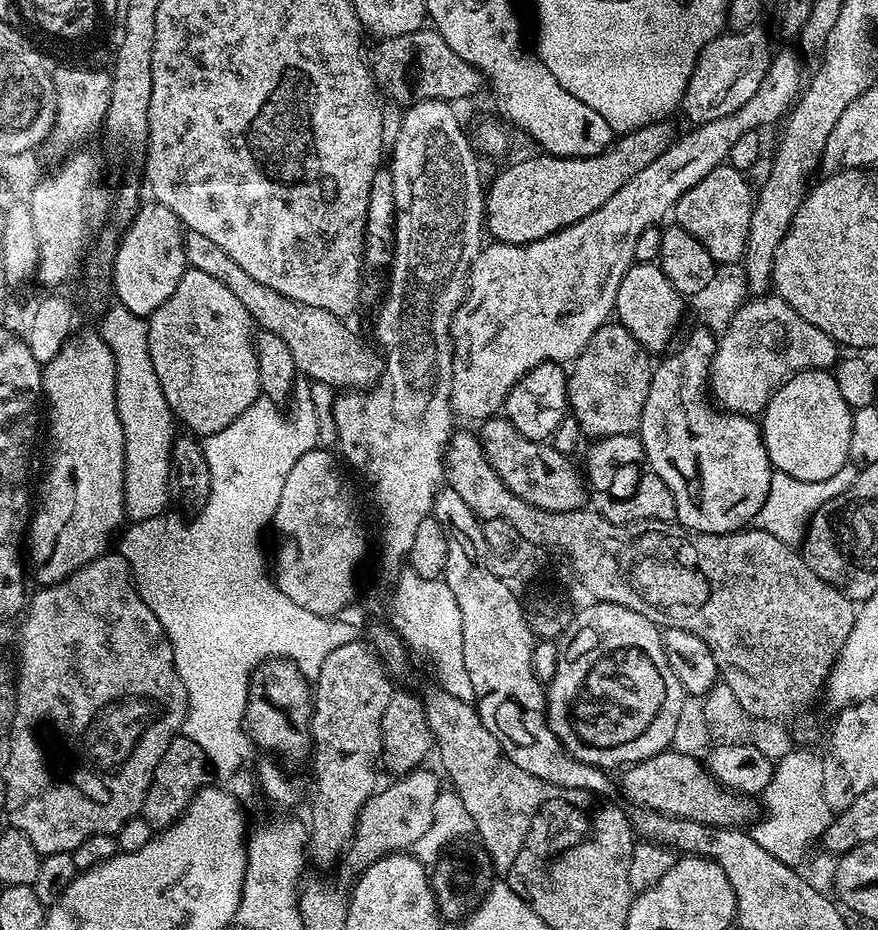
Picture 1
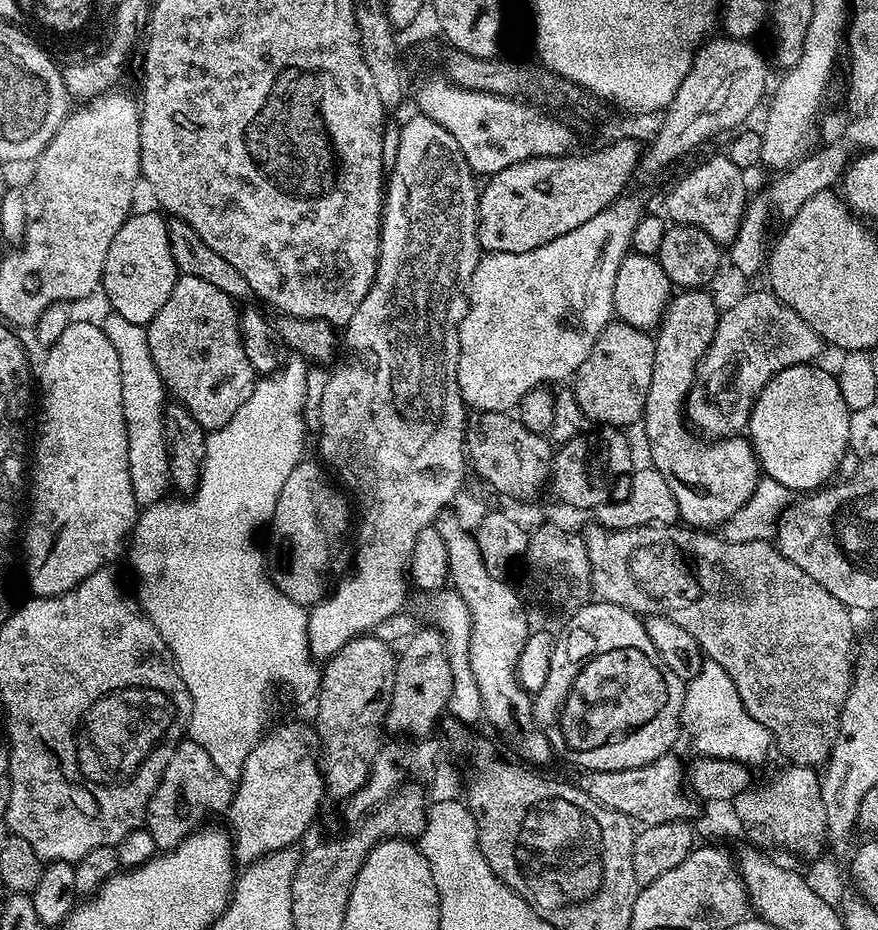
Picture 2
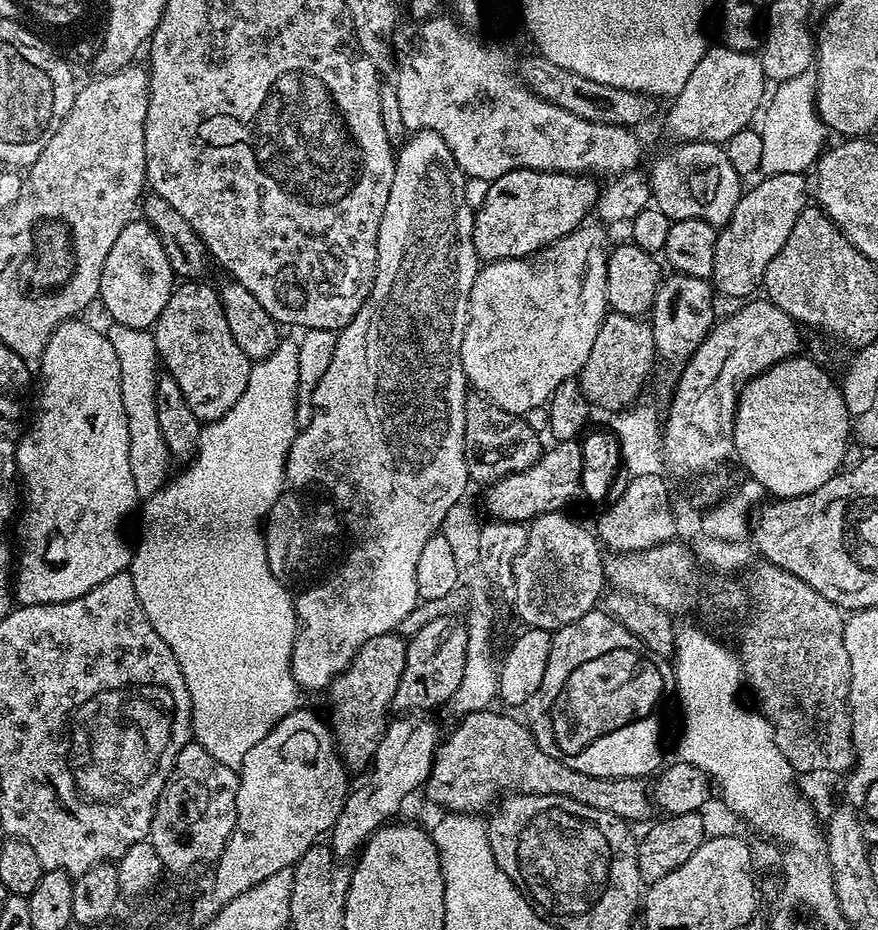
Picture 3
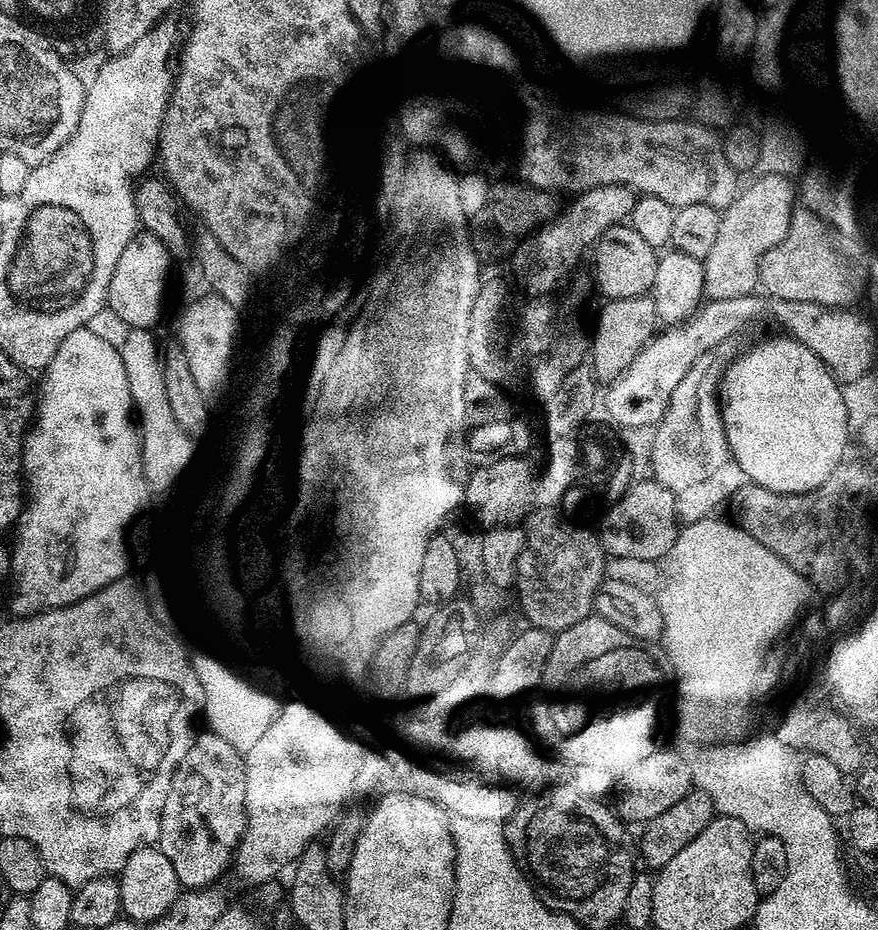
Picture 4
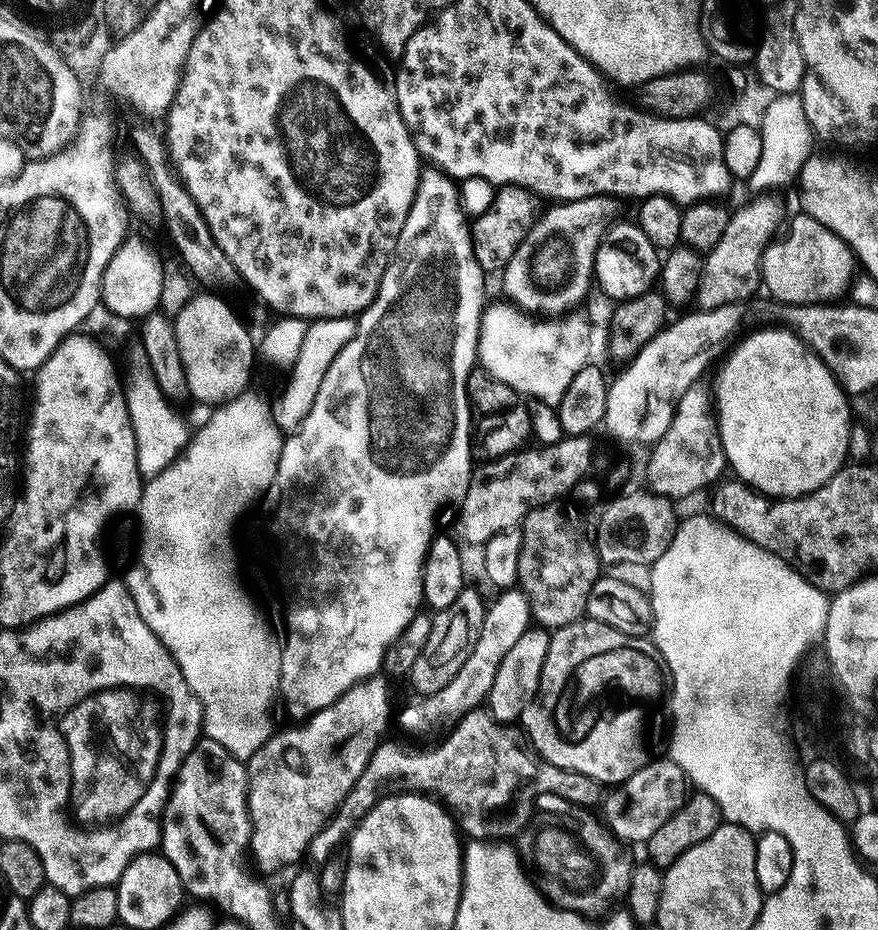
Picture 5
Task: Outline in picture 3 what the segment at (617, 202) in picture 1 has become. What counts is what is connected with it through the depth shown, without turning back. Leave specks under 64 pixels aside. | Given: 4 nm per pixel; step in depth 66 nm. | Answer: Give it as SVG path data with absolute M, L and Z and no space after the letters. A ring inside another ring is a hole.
M592 223L581 224L535 258L493 260L485 263L476 273L474 286L470 290L468 321L460 351L462 370L469 385L502 411L524 418L532 409L544 408L564 380L579 377L586 358L590 358L594 338L598 338L598 330L610 311L609 229L603 223Z

